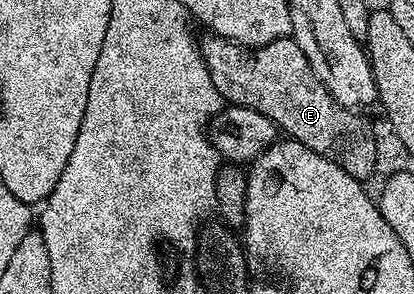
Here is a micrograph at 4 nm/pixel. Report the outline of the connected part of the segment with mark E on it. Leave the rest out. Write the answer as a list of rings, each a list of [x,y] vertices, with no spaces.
[[[207,36],[207,39],[202,39],[201,53],[213,84],[230,105],[244,106],[267,116],[288,139],[305,144],[305,148],[333,160],[333,164],[349,172],[349,176],[360,180],[368,180],[367,178],[374,176],[379,154],[375,151],[375,134],[371,131],[370,124],[359,115],[362,113],[337,104],[333,96],[329,96],[325,84],[317,80],[309,60],[305,60],[305,52],[301,52],[294,38],[278,38],[264,46],[252,48],[240,46],[227,38]]]

